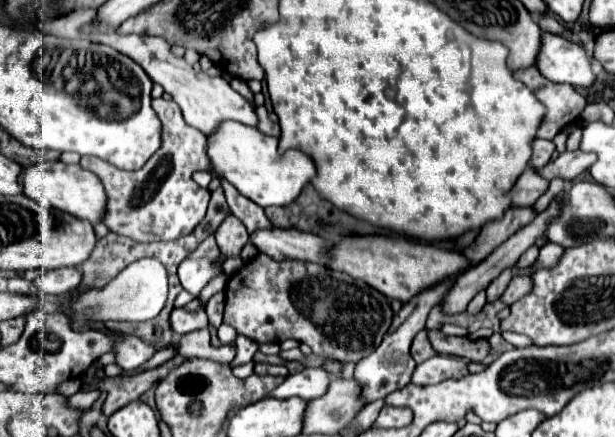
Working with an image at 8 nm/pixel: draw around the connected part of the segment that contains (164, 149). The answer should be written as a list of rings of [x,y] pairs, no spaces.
[[[153,99],[153,109],[161,121],[161,147],[139,171],[121,171],[97,157],[81,157],[79,161],[83,169],[99,177],[109,195],[103,217],[107,229],[133,241],[173,241],[185,237],[203,221],[209,203],[209,191],[191,179],[195,171],[211,171],[207,137],[185,123],[181,109],[173,101]]]

